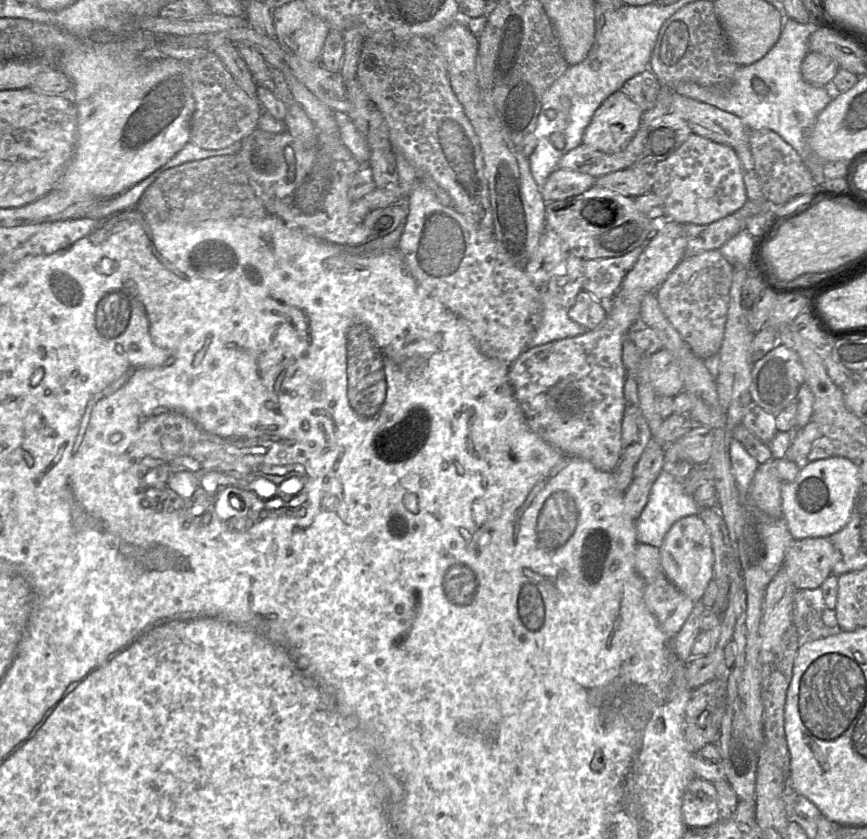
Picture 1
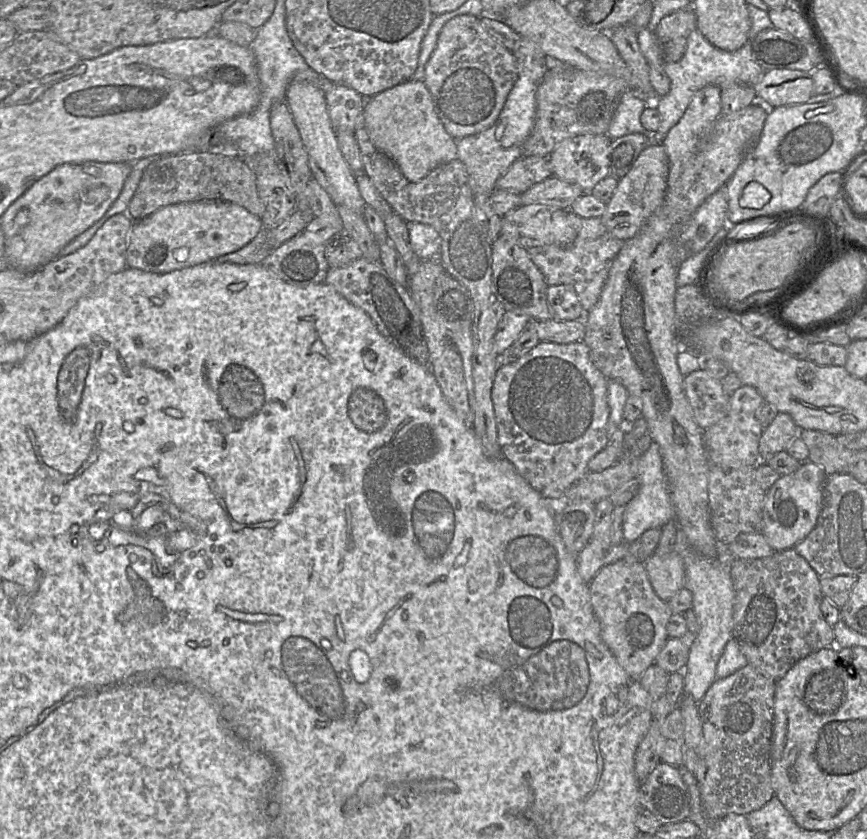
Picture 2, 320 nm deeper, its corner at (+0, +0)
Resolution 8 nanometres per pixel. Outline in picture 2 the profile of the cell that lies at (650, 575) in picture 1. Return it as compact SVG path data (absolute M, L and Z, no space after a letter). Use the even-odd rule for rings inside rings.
M623 559L603 566L589 584L591 603L595 617L600 624L603 642L610 649L618 664L633 679L639 680L646 669L655 662L667 640L667 623L672 611L667 602L655 593L643 562L628 563Z

